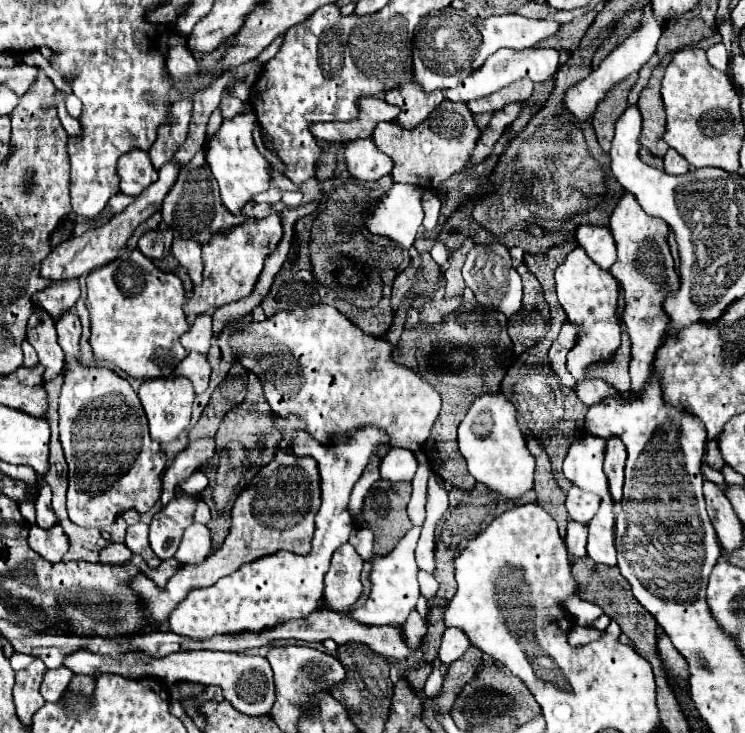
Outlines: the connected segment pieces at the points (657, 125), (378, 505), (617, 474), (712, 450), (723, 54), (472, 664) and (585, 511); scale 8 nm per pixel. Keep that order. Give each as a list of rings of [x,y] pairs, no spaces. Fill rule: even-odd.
[[[657,66],[649,78],[649,84],[643,88],[639,96],[639,110],[643,116],[643,130],[641,130],[641,148],[647,148],[651,156],[663,158],[667,152],[667,146],[663,142],[663,132],[665,132],[665,108],[663,100],[659,96],[661,80],[663,80],[663,70],[665,66]]]
[[[379,480],[369,488],[369,492],[363,500],[363,508],[361,508],[363,520],[355,520],[355,526],[361,524],[363,528],[369,528],[375,534],[373,548],[377,554],[383,554],[383,556],[389,554],[399,544],[399,540],[405,536],[405,532],[409,528],[413,528],[413,524],[405,512],[409,498],[411,498],[411,484],[407,484],[407,482],[383,482],[383,480]]]
[[[609,438],[607,440],[607,450],[605,450],[605,464],[603,472],[609,480],[609,492],[613,496],[613,502],[621,502],[623,496],[623,468],[625,468],[625,446],[619,438]]]
[[[709,440],[709,442],[707,442],[707,450],[705,450],[703,462],[709,464],[709,468],[713,468],[713,470],[719,470],[719,468],[725,466],[725,462],[723,462],[723,458],[721,458],[721,452],[719,452],[715,440]]]
[[[719,42],[719,44],[711,46],[711,48],[707,50],[707,58],[709,58],[709,62],[711,62],[711,66],[713,66],[713,68],[723,70],[723,72],[727,70],[729,60],[727,60],[727,50],[725,50],[725,44],[723,44],[723,42]]]
[[[471,646],[465,656],[461,656],[459,660],[455,660],[451,664],[451,668],[447,670],[447,676],[445,676],[445,684],[443,684],[443,690],[441,694],[433,700],[437,708],[449,712],[451,706],[453,706],[453,700],[457,698],[457,694],[461,692],[461,688],[473,678],[473,674],[479,670],[477,668],[477,662],[481,662],[481,650]]]
[[[571,486],[571,490],[567,492],[565,506],[567,506],[567,512],[569,512],[571,520],[575,520],[579,524],[589,524],[589,520],[597,514],[599,496],[583,492],[577,486]]]

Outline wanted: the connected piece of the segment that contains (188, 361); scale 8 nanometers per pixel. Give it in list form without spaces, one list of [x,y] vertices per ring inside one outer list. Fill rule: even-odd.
[[[189,352],[189,354],[179,362],[179,366],[175,368],[175,374],[189,378],[189,380],[193,382],[195,394],[203,394],[203,392],[207,390],[207,386],[209,386],[211,366],[209,366],[205,354]]]

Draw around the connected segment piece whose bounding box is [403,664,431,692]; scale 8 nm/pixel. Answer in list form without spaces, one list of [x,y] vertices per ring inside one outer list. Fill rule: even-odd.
[[[423,664],[421,668],[413,668],[413,670],[405,672],[403,676],[409,680],[409,684],[411,684],[411,688],[413,688],[415,692],[421,692],[429,674],[431,674],[431,666],[429,666],[429,664]]]

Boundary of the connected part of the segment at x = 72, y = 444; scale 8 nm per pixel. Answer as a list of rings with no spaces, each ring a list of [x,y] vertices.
[[[65,310],[61,318],[57,320],[57,334],[59,334],[59,346],[65,352],[67,370],[63,376],[63,388],[59,394],[59,440],[65,452],[65,460],[69,466],[67,480],[67,510],[71,522],[83,526],[83,528],[99,528],[113,524],[123,512],[135,510],[139,514],[149,512],[161,498],[161,474],[167,466],[167,458],[161,452],[161,446],[151,440],[147,416],[143,412],[141,400],[131,388],[131,384],[117,376],[113,370],[101,368],[101,366],[83,366],[79,362],[81,348],[81,322],[79,316],[73,314],[73,310]]]

